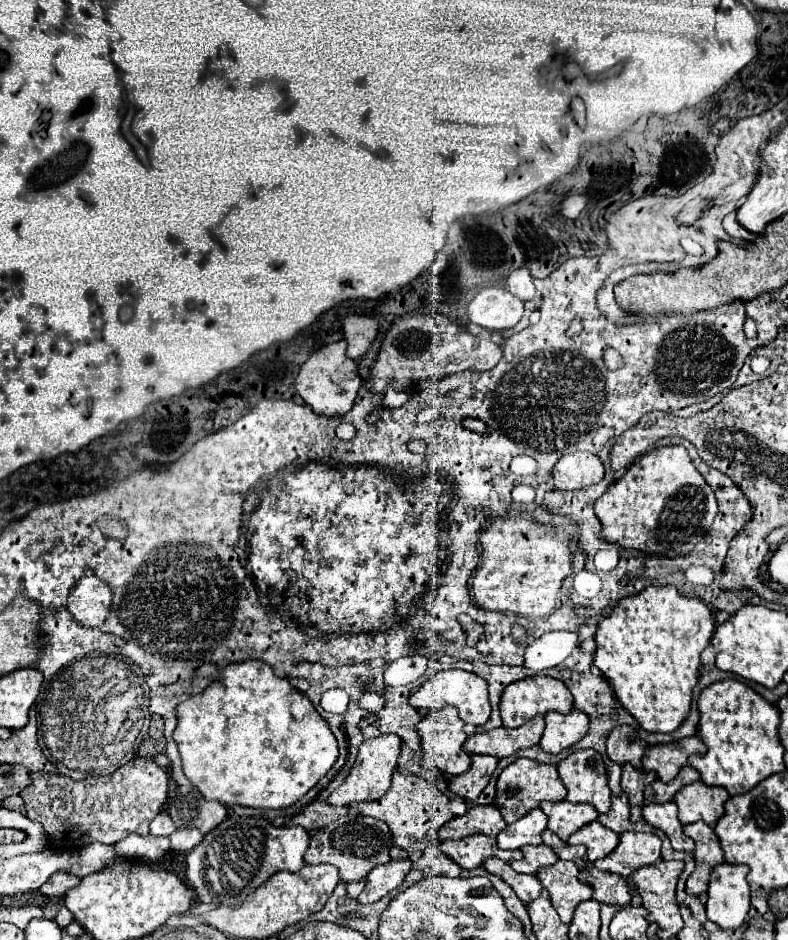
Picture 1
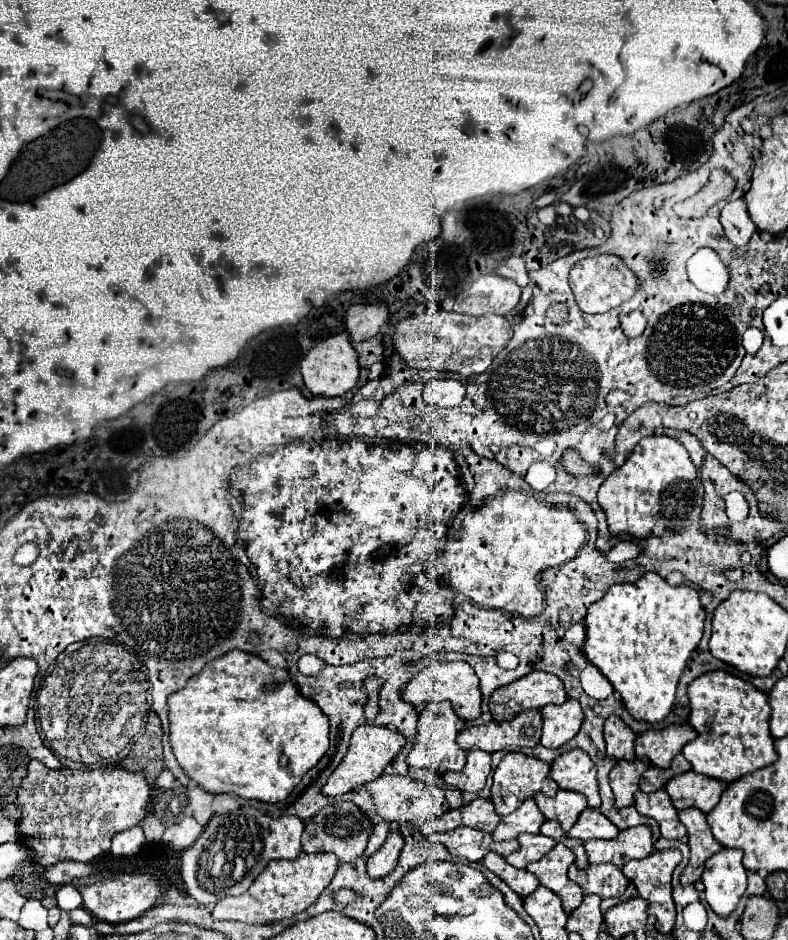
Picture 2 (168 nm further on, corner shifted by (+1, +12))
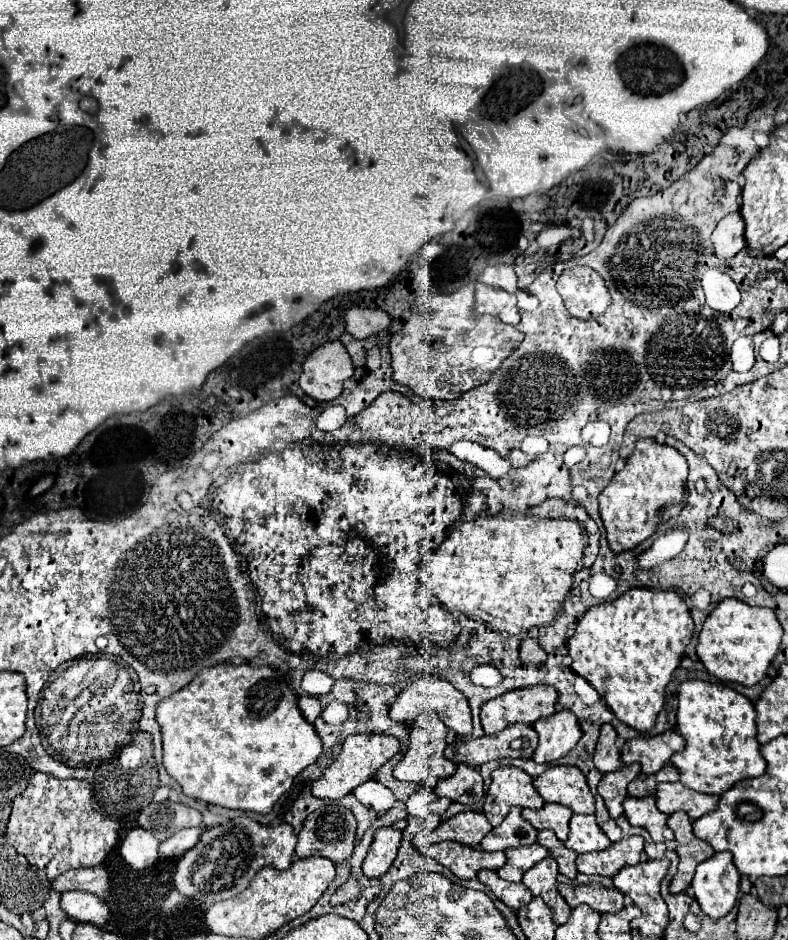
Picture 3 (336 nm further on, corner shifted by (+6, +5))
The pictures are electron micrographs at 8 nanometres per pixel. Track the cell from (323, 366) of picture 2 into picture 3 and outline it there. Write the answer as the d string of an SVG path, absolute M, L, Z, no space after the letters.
M340 340L316 348L302 364L300 388L318 402L334 400L342 394L342 382L354 374L352 360Z

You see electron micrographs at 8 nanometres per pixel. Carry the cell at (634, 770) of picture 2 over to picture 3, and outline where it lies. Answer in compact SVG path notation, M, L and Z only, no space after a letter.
M622 766L614 772L608 772L598 782L598 794L604 798L604 804L612 818L618 818L622 814L622 802L626 800L628 784L636 778L638 770L632 766Z

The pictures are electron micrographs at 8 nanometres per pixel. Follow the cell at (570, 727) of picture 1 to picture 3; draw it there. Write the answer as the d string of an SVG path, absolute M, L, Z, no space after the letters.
M560 710L548 718L540 718L532 728L538 732L538 748L532 756L538 764L560 760L578 744L582 736L580 724L570 710Z

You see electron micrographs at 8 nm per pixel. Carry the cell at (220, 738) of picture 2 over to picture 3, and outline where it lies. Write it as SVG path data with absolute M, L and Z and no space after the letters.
M216 664L212 668L204 668L188 686L184 686L182 690L178 690L176 694L164 698L158 706L156 706L156 720L160 724L162 730L162 748L164 748L164 756L162 756L162 764L168 770L168 774L182 786L184 794L196 800L204 800L208 804L216 804L222 808L230 808L230 810L250 810L250 812L258 812L258 814L268 814L274 806L274 802L292 786L292 780L298 772L302 772L306 766L314 764L322 752L322 742L320 736L316 734L314 726L310 722L306 722L306 718L302 716L300 708L298 708L298 700L294 690L282 680L282 676L278 676L270 666L250 666L250 664L240 664L240 666L232 666L232 664Z

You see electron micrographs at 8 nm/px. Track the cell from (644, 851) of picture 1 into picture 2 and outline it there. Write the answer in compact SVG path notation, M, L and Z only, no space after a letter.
M637 825L621 831L615 839L591 839L585 843L589 863L613 863L623 867L627 861L643 859L653 853L649 825Z

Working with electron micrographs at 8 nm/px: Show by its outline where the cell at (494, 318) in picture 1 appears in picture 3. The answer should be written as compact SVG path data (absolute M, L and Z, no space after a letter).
M476 282L476 314L490 314L500 318L504 324L518 324L518 298L516 294L488 288L486 284Z

